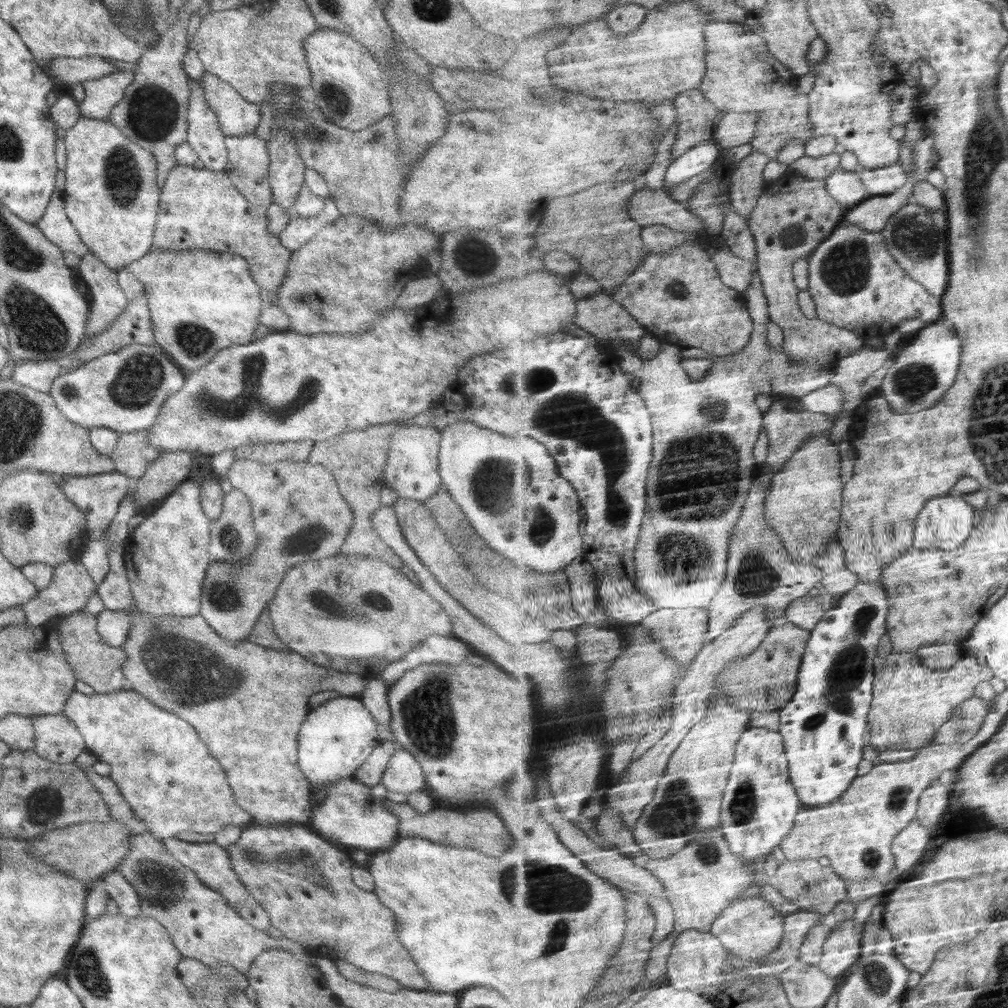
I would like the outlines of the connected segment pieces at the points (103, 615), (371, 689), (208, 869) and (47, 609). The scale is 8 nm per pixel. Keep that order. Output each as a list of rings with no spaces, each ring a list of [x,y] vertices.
[[[104,610],[96,616],[96,629],[102,640],[113,647],[126,644],[128,633],[132,627],[132,620],[128,612],[110,612]]]
[[[374,678],[367,680],[366,691],[359,697],[379,726],[391,724],[388,692],[388,684],[384,683],[382,678]]]
[[[176,837],[162,838],[166,850],[186,868],[189,868],[208,888],[214,889],[224,897],[224,900],[242,917],[248,924],[258,930],[267,932],[271,926],[268,913],[262,905],[248,892],[245,884],[239,879],[237,872],[232,868],[227,849],[211,843],[190,843]]]
[[[75,557],[54,568],[50,585],[38,591],[38,594],[34,595],[34,598],[31,598],[27,603],[21,604],[20,608],[24,611],[29,624],[50,626],[67,615],[82,611],[88,599],[94,594],[96,594],[94,580],[88,575],[88,571],[86,571],[78,558]]]

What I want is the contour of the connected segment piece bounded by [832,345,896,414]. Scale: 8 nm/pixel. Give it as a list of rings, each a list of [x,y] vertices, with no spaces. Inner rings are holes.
[[[865,345],[853,356],[842,359],[841,363],[837,365],[837,373],[834,375],[832,383],[845,392],[844,409],[849,414],[852,414],[866,401],[862,393],[866,380],[880,368],[889,366],[895,354],[885,347],[876,349]]]

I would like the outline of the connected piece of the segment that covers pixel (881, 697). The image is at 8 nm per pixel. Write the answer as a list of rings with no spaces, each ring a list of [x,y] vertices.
[[[916,651],[892,653],[888,658],[878,658],[876,690],[870,711],[869,744],[881,753],[894,749],[919,750],[929,746],[941,728],[953,718],[954,711],[972,697],[976,697],[978,686],[995,678],[994,669],[980,662],[979,657],[969,654],[957,665],[944,670],[928,668]]]

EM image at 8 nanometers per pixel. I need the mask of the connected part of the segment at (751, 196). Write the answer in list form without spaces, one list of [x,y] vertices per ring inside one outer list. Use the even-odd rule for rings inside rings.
[[[753,151],[739,166],[731,180],[731,200],[738,214],[746,220],[752,218],[760,197],[769,185],[765,179],[765,169],[773,158],[767,154]]]

